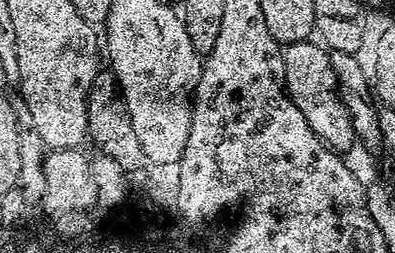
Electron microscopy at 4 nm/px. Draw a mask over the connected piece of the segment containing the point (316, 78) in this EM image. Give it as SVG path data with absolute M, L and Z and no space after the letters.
M312 39L290 43L283 46L282 67L284 88L287 89L288 97L294 103L294 107L298 107L302 115L306 115L306 123L310 123L310 131L314 131L314 135L318 135L318 139L329 149L334 149L341 155L347 154L347 149L351 147L352 141L354 145L357 136L352 130L350 115L336 89L336 76L329 50Z

